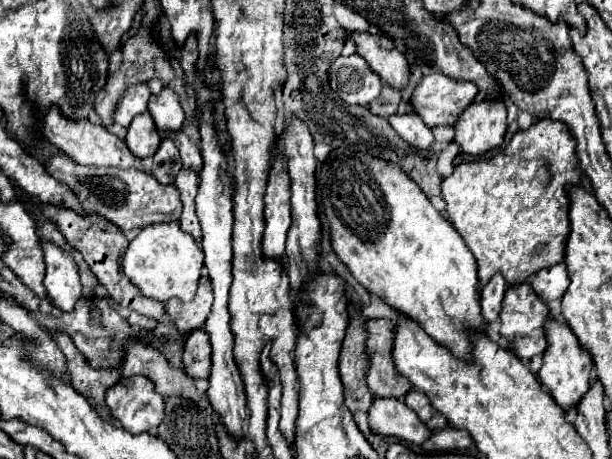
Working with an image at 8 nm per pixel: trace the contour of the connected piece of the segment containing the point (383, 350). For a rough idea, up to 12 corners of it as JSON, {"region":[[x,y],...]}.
{"region":[[370,319],[368,387],[378,397],[412,389],[392,363],[394,323]]}

